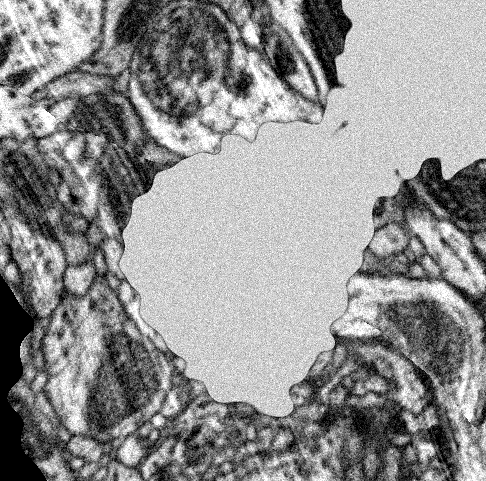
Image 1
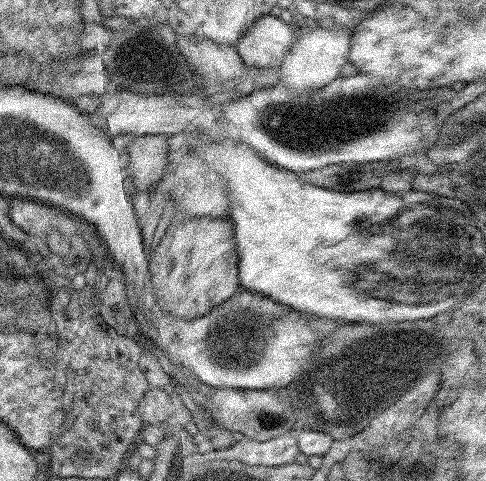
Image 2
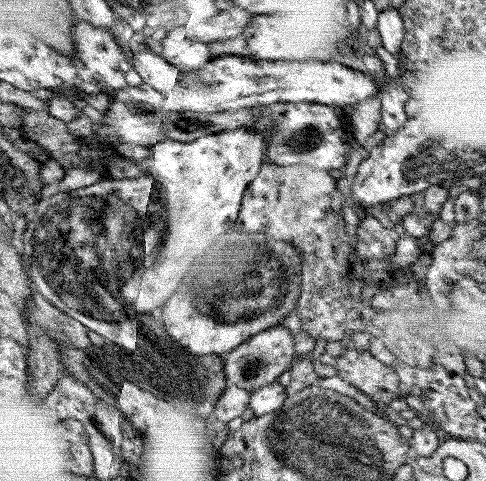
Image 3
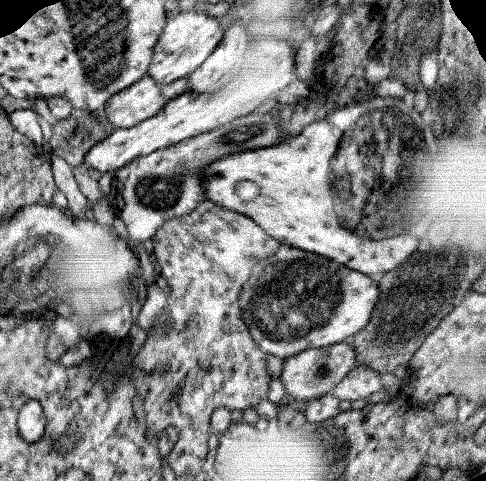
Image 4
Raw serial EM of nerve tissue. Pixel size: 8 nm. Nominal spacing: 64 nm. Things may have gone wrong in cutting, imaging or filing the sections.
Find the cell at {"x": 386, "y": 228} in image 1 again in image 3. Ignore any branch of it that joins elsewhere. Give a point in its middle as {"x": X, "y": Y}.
{"x": 368, "y": 114}

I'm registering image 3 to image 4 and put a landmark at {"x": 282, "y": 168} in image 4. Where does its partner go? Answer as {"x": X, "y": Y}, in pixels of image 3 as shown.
{"x": 198, "y": 160}

